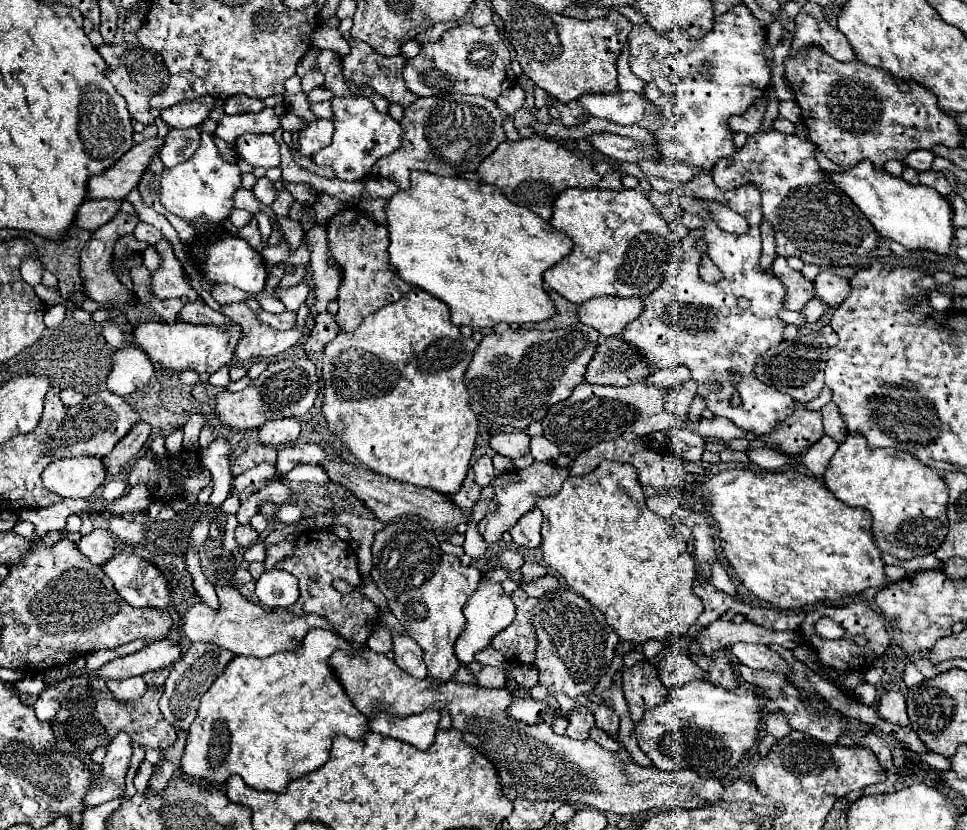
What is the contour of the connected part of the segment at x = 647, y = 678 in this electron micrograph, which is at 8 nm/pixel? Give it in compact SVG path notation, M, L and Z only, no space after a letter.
M638 662L623 674L623 693L630 708L630 716L638 724L646 710L668 698L670 690L660 686L658 674L650 662Z

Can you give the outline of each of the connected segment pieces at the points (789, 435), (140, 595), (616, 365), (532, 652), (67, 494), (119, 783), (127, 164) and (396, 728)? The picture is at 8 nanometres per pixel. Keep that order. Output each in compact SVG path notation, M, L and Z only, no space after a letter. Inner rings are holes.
M798 404L796 412L790 418L786 418L786 422L782 422L782 426L778 426L772 434L762 436L762 440L778 444L780 452L798 456L804 454L806 448L822 436L822 412L812 412L806 408L806 404Z
M118 554L102 564L116 592L134 608L166 608L170 588L166 576L148 560L134 554Z
M618 336L600 338L596 356L588 364L586 382L588 384L608 384L608 386L630 386L638 384L650 374L646 360L632 350Z
M516 588L512 594L516 604L514 622L492 638L492 648L504 654L510 666L516 664L534 664L536 656L536 632L532 630L532 610L536 608L536 598L530 598L522 588Z
M92 454L52 462L42 472L44 486L64 498L88 498L104 480L104 462Z
M116 734L102 762L100 782L86 796L88 808L118 798L124 792L124 776L130 766L130 756L132 756L132 740L128 738L128 734Z
M160 138L144 140L142 144L132 146L112 168L88 180L86 198L88 200L96 200L96 198L124 200L126 194L138 186L138 180L150 162L150 156L160 146L162 146Z
M426 710L424 714L414 714L408 718L394 718L380 712L374 720L370 720L370 730L412 744L418 750L426 750L434 742L438 722L438 710Z

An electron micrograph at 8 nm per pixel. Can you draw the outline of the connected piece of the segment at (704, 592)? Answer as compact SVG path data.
M694 584L694 592L696 596L704 602L704 612L698 616L698 622L706 628L710 622L718 620L724 612L728 612L730 608L734 608L736 612L742 612L746 606L742 602L732 600L728 594L716 590L712 584Z

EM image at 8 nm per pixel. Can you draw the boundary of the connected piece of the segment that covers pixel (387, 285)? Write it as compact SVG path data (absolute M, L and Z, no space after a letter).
M344 208L338 214L332 216L328 222L328 248L330 254L338 260L338 264L344 270L344 282L338 290L338 304L340 310L336 314L336 322L340 326L340 332L350 332L360 322L376 312L378 308L392 304L402 298L408 290L414 286L402 282L388 264L388 228L384 224L378 224L374 218L358 212L356 208Z

